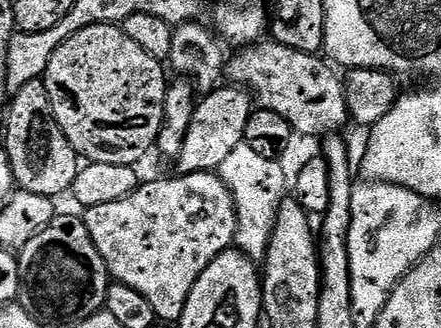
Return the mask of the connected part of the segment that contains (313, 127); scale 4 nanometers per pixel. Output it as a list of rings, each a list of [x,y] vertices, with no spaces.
[[[260,43],[236,52],[239,54],[226,62],[226,80],[252,94],[258,108],[277,111],[298,136],[300,133],[303,137],[322,139],[343,131],[339,129],[349,125],[349,114],[343,81],[334,73],[336,70],[322,56],[302,53],[278,43],[267,44]]]

